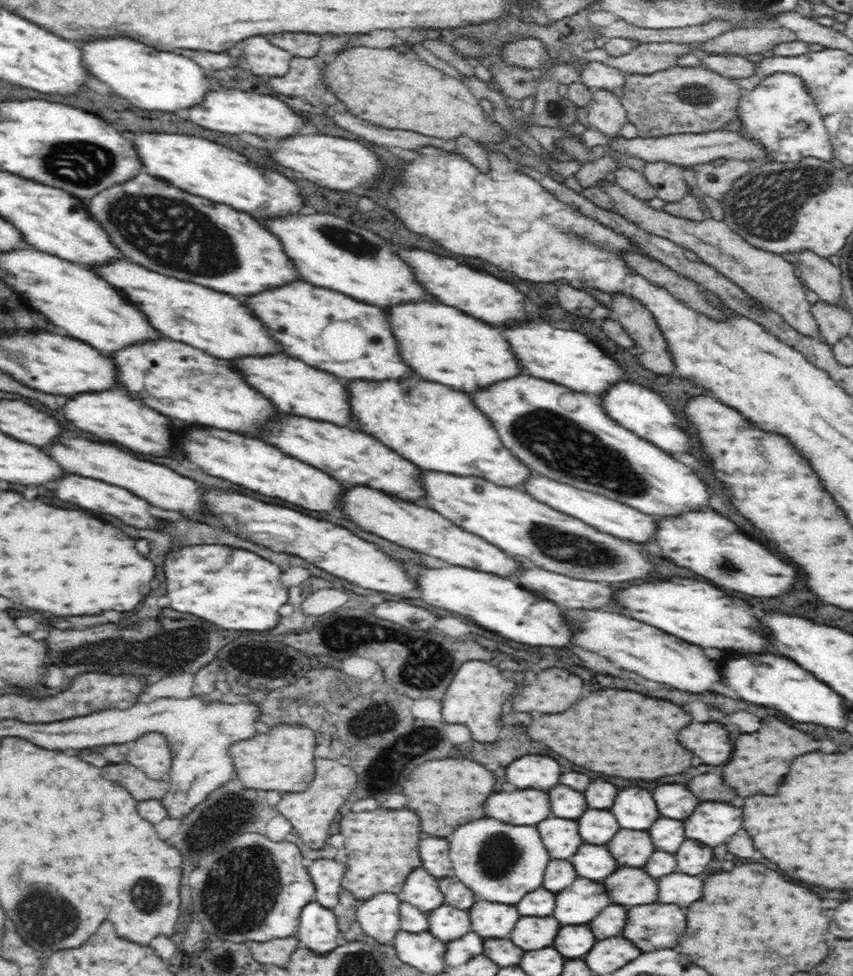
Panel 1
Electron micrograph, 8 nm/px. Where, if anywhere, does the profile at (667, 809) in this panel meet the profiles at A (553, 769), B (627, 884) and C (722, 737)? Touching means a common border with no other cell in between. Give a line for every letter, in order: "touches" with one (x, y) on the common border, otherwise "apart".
A: apart
B: apart
C: apart

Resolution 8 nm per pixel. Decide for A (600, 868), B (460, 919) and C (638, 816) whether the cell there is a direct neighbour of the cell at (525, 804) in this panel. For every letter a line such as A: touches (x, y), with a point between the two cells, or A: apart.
A: apart
B: apart
C: apart

